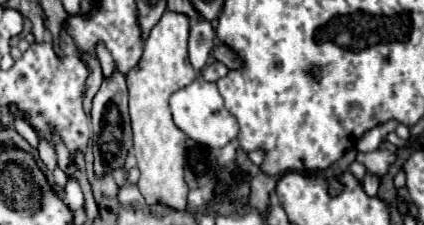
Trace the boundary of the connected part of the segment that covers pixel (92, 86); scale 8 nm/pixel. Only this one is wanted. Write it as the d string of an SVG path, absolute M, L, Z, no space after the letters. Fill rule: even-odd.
M81 53L81 55L83 55L83 61L87 61L87 65L89 65L89 69L91 69L89 79L87 79L87 95L85 95L85 101L83 101L87 115L91 115L93 97L97 95L97 91L99 91L99 87L101 87L101 83L103 83L103 73L101 73L101 65L97 63L95 57L89 57L89 55L85 55L85 53Z

